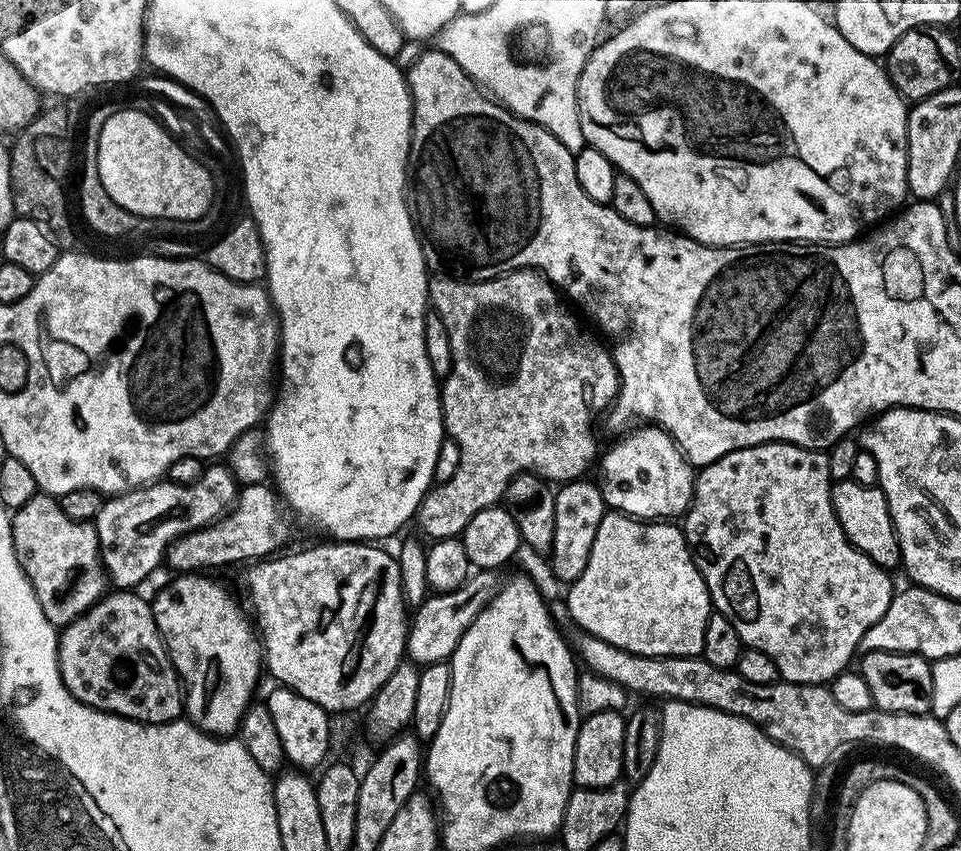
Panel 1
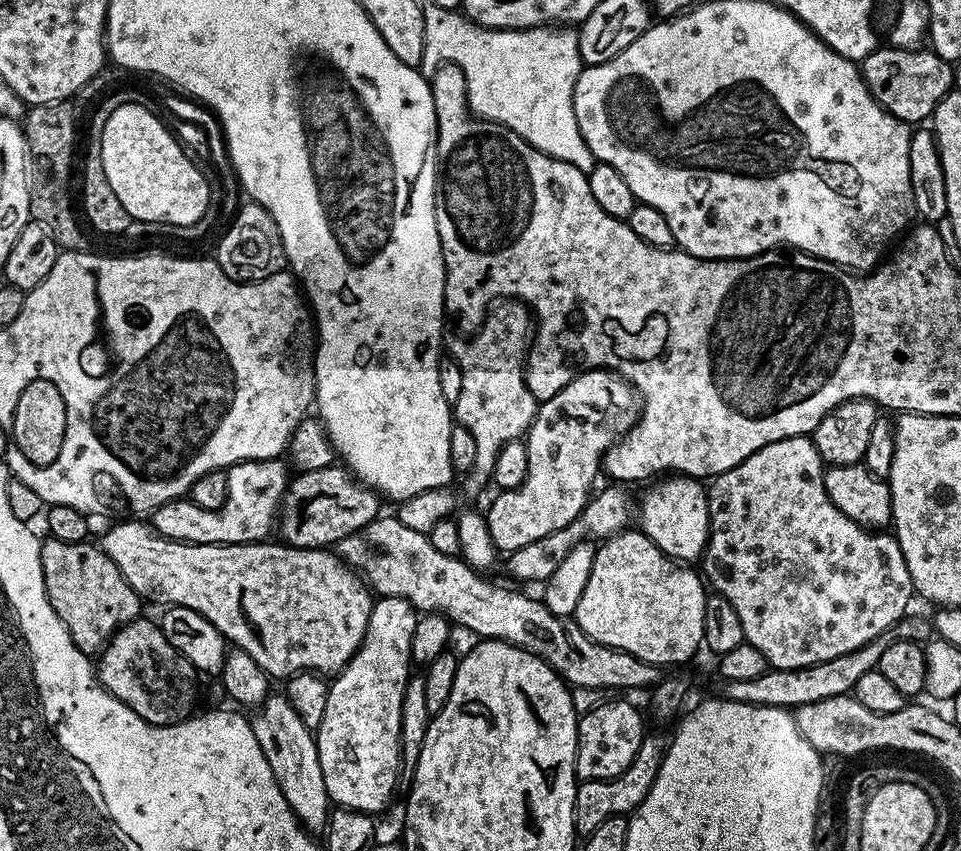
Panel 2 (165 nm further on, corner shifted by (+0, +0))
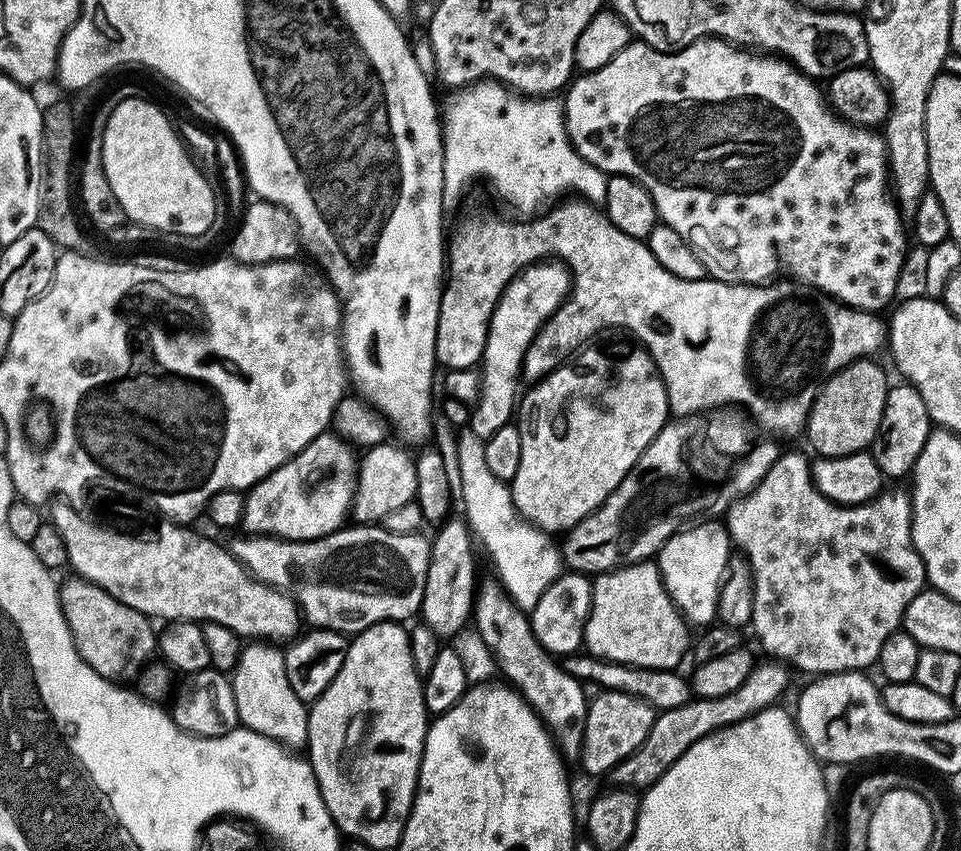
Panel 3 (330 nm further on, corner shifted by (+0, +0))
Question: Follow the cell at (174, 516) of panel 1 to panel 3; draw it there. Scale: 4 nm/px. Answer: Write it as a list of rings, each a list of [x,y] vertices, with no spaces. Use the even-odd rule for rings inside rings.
[[[331,430],[323,432],[278,470],[247,489],[243,531],[281,540],[317,540],[337,532],[345,527],[352,511],[357,471],[358,456],[352,445]]]

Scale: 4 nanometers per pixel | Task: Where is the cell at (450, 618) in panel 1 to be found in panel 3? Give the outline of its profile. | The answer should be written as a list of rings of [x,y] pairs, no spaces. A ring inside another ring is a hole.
[[[713,410],[707,414],[669,419],[663,430],[652,439],[650,446],[646,446],[646,450],[638,458],[638,462],[632,468],[632,471],[626,474],[626,478],[622,478],[622,482],[614,490],[614,494],[610,494],[610,498],[606,498],[606,502],[602,502],[602,506],[594,509],[589,516],[582,518],[582,522],[578,522],[573,528],[568,529],[563,537],[563,540],[565,539],[564,544],[562,540],[563,563],[573,572],[599,574],[601,572],[610,572],[614,568],[623,568],[625,564],[641,564],[644,560],[652,560],[659,553],[661,546],[672,535],[679,532],[681,528],[691,525],[697,518],[723,517],[728,509],[732,507],[735,500],[740,500],[747,492],[753,492],[758,486],[758,482],[762,482],[762,478],[770,470],[770,466],[774,466],[774,462],[780,457],[782,448],[781,445],[775,444],[777,441],[771,435],[761,431],[751,419],[745,418],[743,415],[740,415],[741,417],[735,416],[732,412],[735,411]]]

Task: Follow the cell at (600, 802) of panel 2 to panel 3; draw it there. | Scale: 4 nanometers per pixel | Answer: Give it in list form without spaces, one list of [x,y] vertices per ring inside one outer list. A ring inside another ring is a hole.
[[[784,662],[768,663],[772,664],[757,663],[750,678],[746,678],[746,682],[742,682],[734,694],[726,694],[726,698],[691,698],[682,706],[661,711],[650,726],[650,734],[646,734],[642,746],[612,768],[611,783],[618,788],[647,790],[658,782],[658,778],[662,778],[662,774],[666,774],[666,770],[670,770],[670,766],[674,766],[674,762],[678,762],[678,758],[682,758],[682,754],[686,754],[686,750],[690,750],[690,746],[694,746],[694,742],[712,732],[719,732],[721,728],[742,722],[763,708],[773,707],[779,701],[776,699],[788,688],[790,668]]]

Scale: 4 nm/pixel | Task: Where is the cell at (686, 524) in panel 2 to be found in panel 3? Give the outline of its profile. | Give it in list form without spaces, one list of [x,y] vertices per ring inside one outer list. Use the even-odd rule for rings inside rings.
[[[712,518],[681,528],[661,546],[658,563],[664,585],[670,598],[680,609],[680,615],[689,625],[708,626],[716,620],[720,582],[724,579],[728,558],[733,552],[734,545],[727,527]]]

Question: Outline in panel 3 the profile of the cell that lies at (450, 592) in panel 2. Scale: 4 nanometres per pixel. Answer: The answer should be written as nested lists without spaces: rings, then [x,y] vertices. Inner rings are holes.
[[[356,524],[340,528],[337,532],[331,532],[329,536],[317,540],[270,538],[261,544],[264,545],[259,552],[239,553],[240,563],[249,569],[257,580],[288,593],[295,600],[301,617],[307,623],[309,620],[312,628],[328,628],[332,632],[355,634],[365,632],[378,622],[408,622],[419,613],[431,554],[429,537],[424,537],[420,532],[394,534],[382,526]]]

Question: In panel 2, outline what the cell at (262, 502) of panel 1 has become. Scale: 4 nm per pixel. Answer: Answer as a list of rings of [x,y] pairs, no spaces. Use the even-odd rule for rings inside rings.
[[[333,466],[322,470],[310,470],[293,475],[288,481],[288,489],[284,491],[284,499],[280,502],[278,513],[279,539],[294,548],[322,548],[339,544],[342,538],[365,528],[371,520],[381,515],[381,497],[371,488],[364,487],[347,467]]]

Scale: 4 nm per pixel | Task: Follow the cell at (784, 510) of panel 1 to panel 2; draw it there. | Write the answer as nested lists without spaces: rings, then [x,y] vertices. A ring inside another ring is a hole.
[[[795,436],[762,446],[762,450],[738,462],[738,466],[715,477],[708,488],[710,530],[708,531],[708,544],[704,547],[702,557],[703,575],[711,591],[715,595],[726,598],[726,602],[734,606],[734,611],[742,621],[745,641],[750,646],[754,646],[754,650],[762,650],[762,654],[768,659],[773,669],[813,667],[818,663],[828,662],[844,654],[850,654],[852,651],[858,651],[860,647],[865,647],[879,635],[895,629],[896,625],[905,618],[908,603],[911,602],[912,596],[914,597],[910,570],[906,566],[906,558],[902,558],[902,550],[898,546],[895,535],[885,534],[880,530],[869,531],[858,522],[846,518],[846,514],[842,514],[842,510],[838,510],[838,506],[834,506],[834,502],[830,502],[826,494],[825,471],[826,465],[821,460],[818,450],[812,445],[811,439],[808,436]]]

